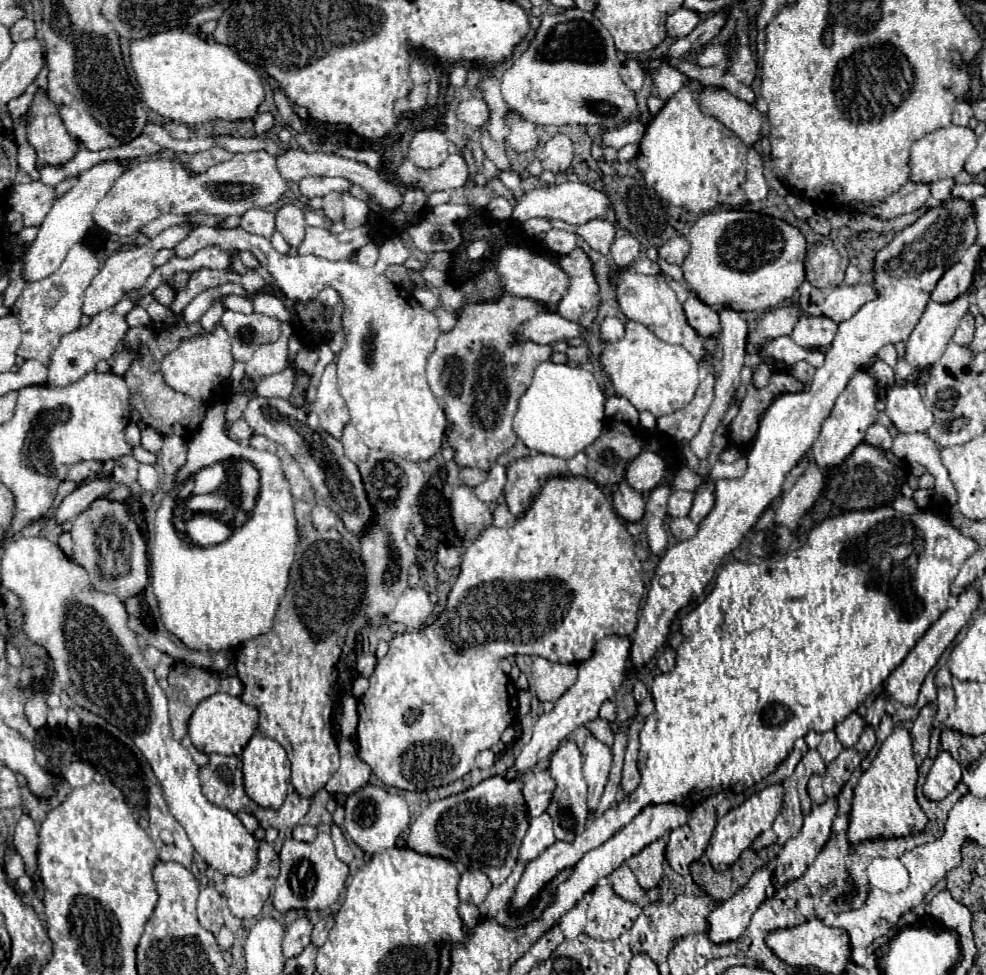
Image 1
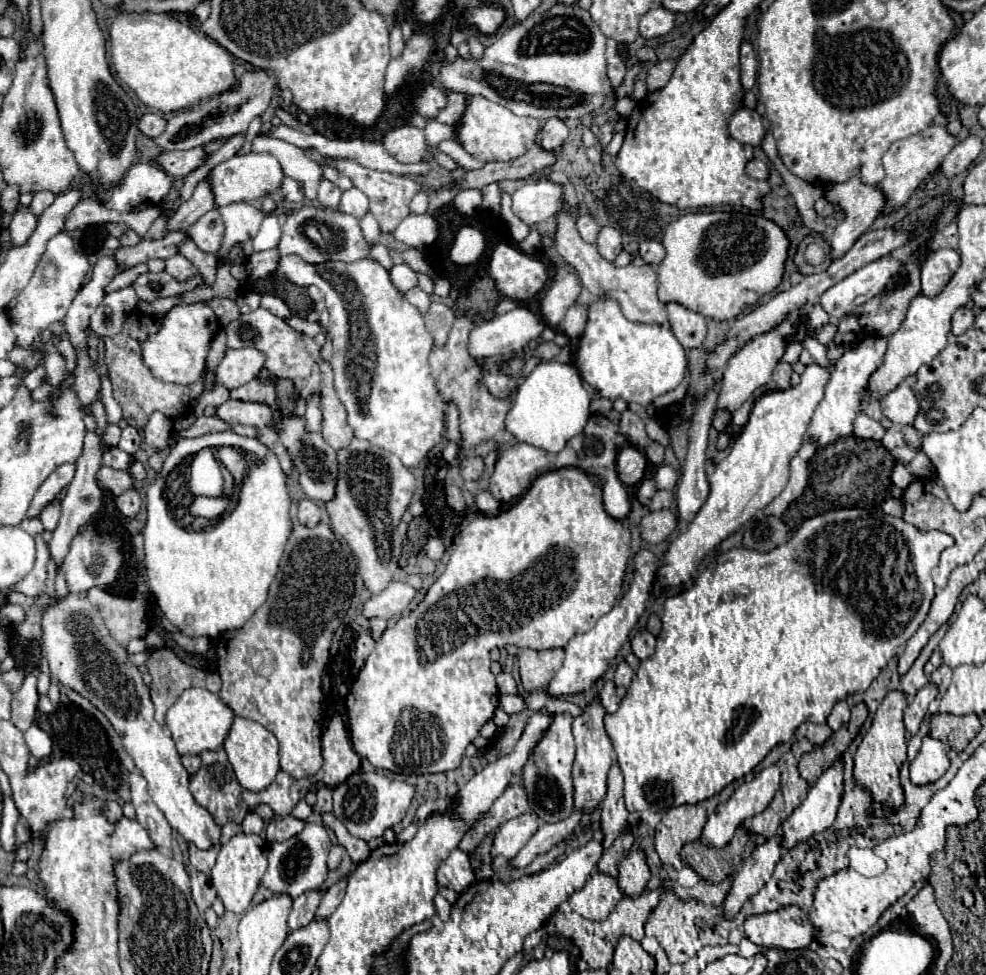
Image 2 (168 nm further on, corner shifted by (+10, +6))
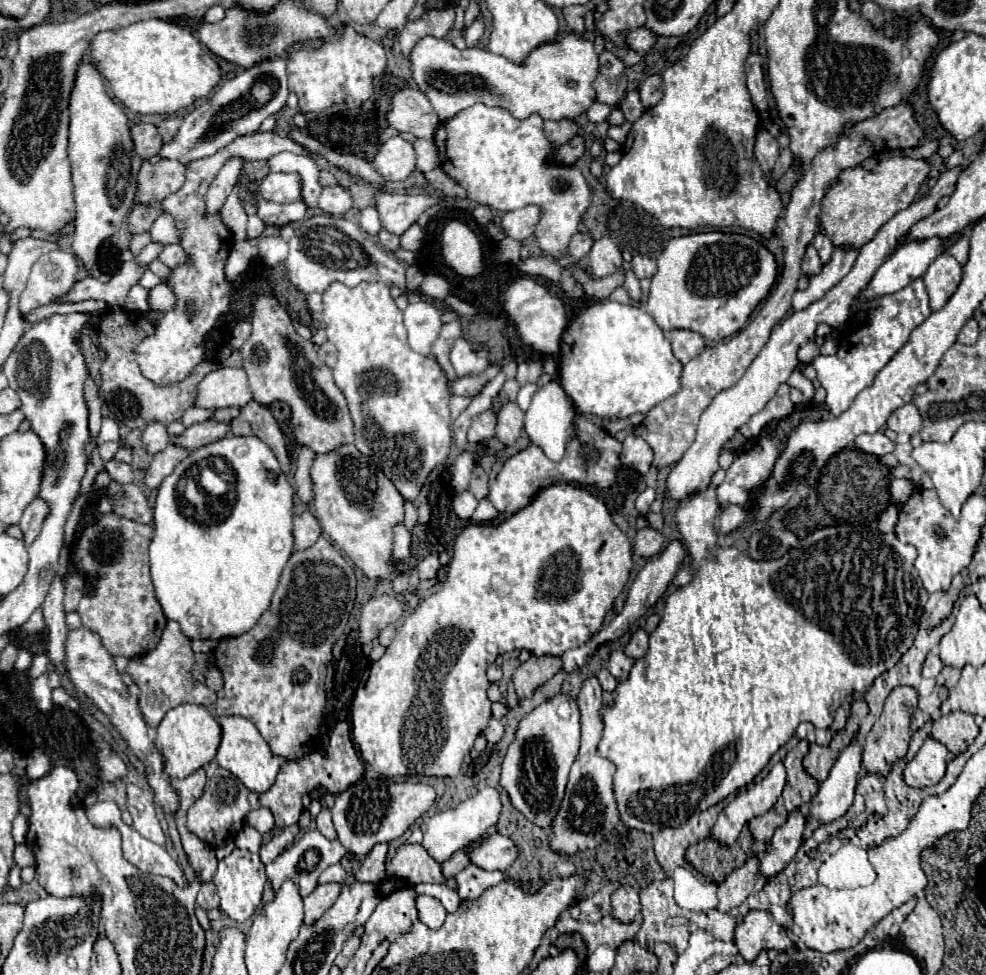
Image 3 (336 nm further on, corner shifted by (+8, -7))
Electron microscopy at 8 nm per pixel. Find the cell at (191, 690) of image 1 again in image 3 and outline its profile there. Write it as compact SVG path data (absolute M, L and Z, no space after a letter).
M168 621L162 639L154 651L150 651L144 657L130 659L126 673L140 687L138 707L144 721L150 727L158 727L166 711L178 705L196 703L196 705L212 707L216 703L216 693L192 677L192 665L194 665L194 651L190 647L190 639L180 631L180 625L176 621Z

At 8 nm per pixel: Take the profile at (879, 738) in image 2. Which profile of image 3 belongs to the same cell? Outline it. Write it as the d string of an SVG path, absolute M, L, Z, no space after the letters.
M900 685L900 687L892 689L892 693L888 695L888 699L884 703L882 715L878 717L878 721L874 723L874 727L870 729L870 733L866 735L866 741L864 741L862 765L866 771L886 775L890 771L892 763L906 755L908 743L910 743L910 717L912 717L912 707L916 707L916 703L918 703L918 693L914 687Z

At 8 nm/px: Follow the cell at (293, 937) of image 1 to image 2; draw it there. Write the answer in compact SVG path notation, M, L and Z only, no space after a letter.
M310 890L310 892L306 892L306 894L302 894L294 900L290 916L288 916L288 932L294 932L294 930L298 930L298 928L312 922L320 898L322 898L320 892Z

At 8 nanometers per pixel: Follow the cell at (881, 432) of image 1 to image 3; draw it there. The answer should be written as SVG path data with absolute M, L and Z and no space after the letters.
M882 431L872 433L872 435L868 435L868 433L858 435L856 437L856 447L864 453L872 453L872 455L878 455L878 457L894 451L894 443Z

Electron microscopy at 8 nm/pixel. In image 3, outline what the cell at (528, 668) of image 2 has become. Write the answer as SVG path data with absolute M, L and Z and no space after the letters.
M532 655L526 663L522 663L522 665L514 671L512 681L514 681L516 695L518 695L520 699L532 697L532 693L534 693L542 683L546 683L550 677L554 677L560 669L562 669L560 657L554 657L554 655L536 657L536 655Z

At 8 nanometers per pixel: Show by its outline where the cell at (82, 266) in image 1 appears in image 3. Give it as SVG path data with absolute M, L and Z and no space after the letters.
M58 249L42 255L34 263L28 285L20 297L22 315L66 295L78 279L78 269L78 259L70 251Z

